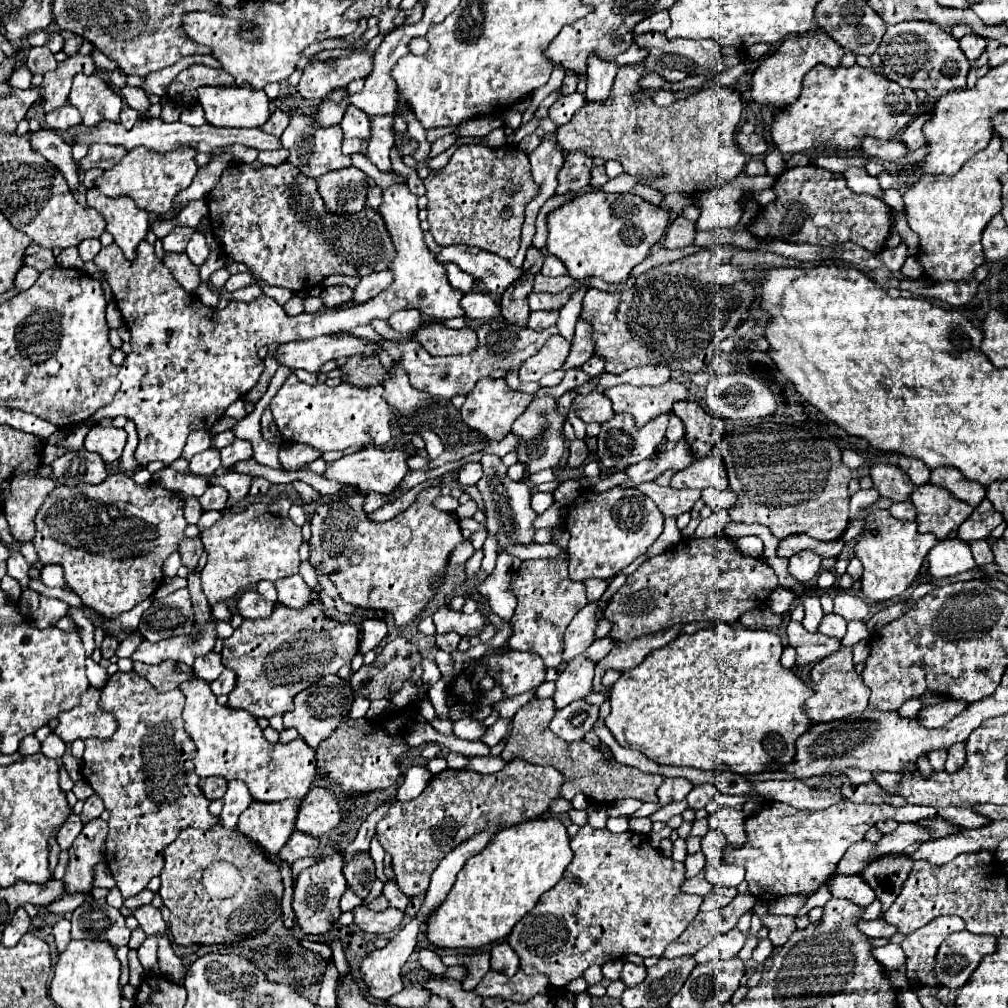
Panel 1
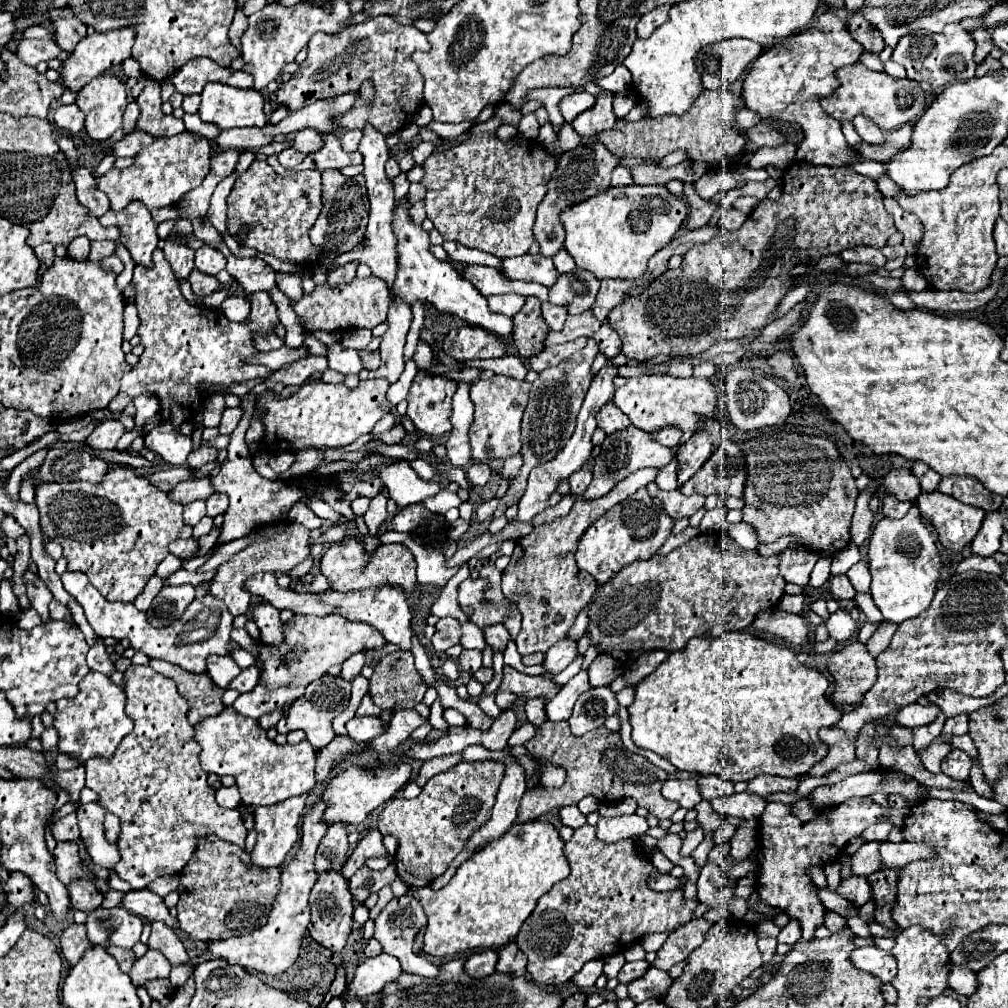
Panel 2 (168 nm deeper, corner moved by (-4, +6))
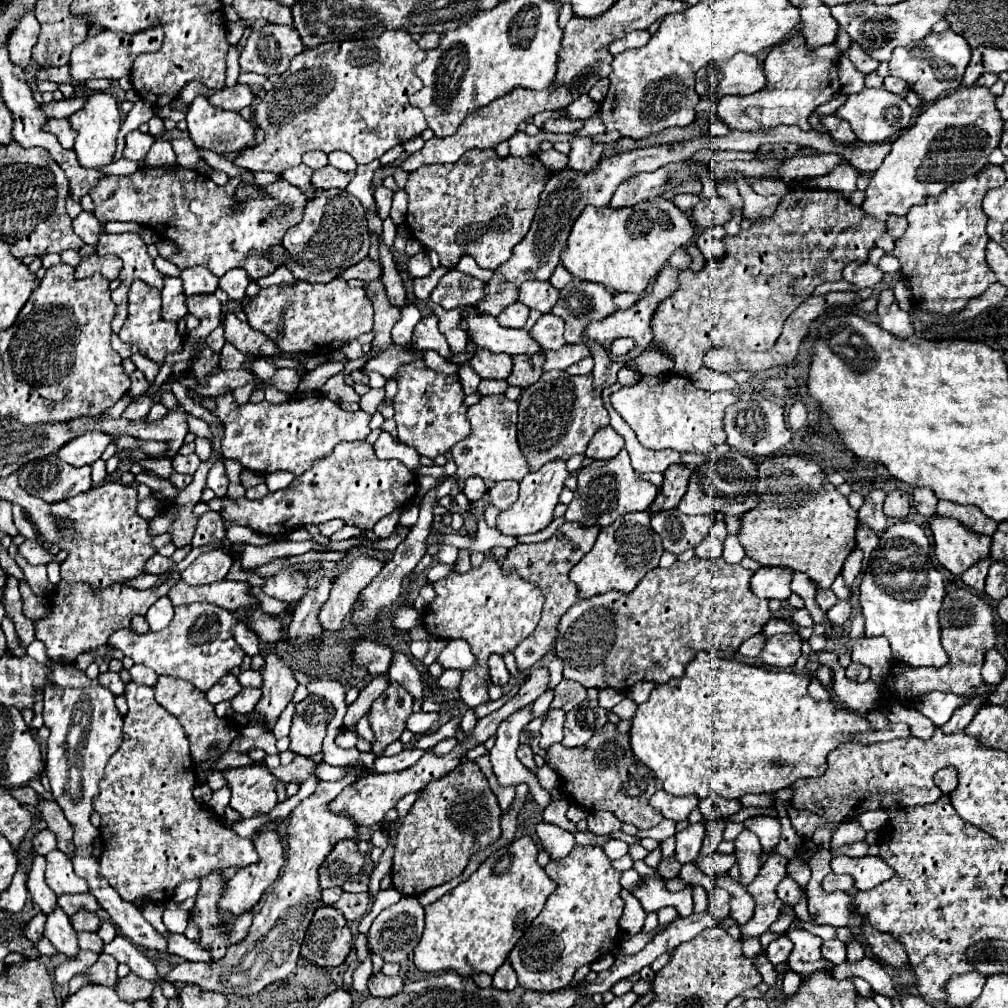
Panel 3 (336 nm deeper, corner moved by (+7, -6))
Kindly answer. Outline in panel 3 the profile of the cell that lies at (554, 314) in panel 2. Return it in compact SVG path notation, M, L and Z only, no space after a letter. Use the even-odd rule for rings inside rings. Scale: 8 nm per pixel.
M544 314L534 324L532 338L540 342L544 350L558 350L564 344L564 320L552 314Z

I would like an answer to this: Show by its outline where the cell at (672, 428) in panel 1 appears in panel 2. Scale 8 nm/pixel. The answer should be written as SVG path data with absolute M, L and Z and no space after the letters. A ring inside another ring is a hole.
M665 426L665 428L661 428L661 430L657 432L655 440L659 440L659 442L661 442L663 446L667 446L667 448L673 448L673 446L679 444L681 434L683 434L683 432L681 432L677 426Z

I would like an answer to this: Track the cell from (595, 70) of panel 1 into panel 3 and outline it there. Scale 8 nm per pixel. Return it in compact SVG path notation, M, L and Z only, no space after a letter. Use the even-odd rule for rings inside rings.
M574 138L568 168L576 172L592 172L604 158L604 144L594 144L590 138Z

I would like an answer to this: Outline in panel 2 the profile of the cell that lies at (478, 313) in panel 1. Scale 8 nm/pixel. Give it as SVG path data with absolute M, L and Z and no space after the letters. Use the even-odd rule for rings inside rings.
M493 294L493 296L487 296L487 304L489 304L489 310L491 312L497 312L497 314L505 314L505 316L515 316L521 306L525 304L525 298L523 296L515 296L515 294Z

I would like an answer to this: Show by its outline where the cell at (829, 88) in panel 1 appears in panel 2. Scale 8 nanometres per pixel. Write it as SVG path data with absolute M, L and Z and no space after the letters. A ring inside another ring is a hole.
M861 62L839 68L835 76L841 82L839 88L831 96L819 98L819 102L823 110L839 122L851 122L855 116L861 114L871 118L881 130L897 130L903 124L917 120L925 110L925 92L915 80L897 80L885 72L873 72L865 68Z

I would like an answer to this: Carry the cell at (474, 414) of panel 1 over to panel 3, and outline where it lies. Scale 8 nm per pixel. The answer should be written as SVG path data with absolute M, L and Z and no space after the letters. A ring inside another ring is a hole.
M484 396L476 406L470 406L468 420L472 424L472 432L460 444L452 448L452 460L458 466L456 478L448 478L436 488L436 500L450 496L456 488L462 486L466 478L480 476L484 480L500 482L500 480L516 480L520 482L528 472L530 466L520 452L516 440L516 418L518 418L518 402L508 400L506 396Z

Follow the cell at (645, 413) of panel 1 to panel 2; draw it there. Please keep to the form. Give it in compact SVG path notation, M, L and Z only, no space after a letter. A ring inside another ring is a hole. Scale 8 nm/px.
M635 376L635 378L613 378L615 396L613 402L629 416L631 424L645 432L657 432L667 424L675 424L681 430L695 432L699 428L699 416L715 416L719 404L717 388L705 378L675 378L663 376Z

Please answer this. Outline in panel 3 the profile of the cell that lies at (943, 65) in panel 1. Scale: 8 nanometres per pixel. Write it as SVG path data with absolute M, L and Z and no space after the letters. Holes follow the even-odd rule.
M952 30L931 32L918 46L912 48L896 48L890 58L890 74L906 80L910 88L926 102L934 102L962 86L964 70L970 62L970 46L968 42Z

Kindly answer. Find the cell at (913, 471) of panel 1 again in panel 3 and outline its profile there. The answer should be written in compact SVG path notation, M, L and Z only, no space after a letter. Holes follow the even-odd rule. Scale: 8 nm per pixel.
M930 488L914 490L914 508L918 514L922 514L926 518L936 516L936 504L938 504L938 498L934 496L934 492Z

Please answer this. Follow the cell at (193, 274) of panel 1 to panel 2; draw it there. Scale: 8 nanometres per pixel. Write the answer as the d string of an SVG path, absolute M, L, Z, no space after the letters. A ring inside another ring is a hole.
M193 268L191 270L191 274L189 274L189 284L191 284L191 290L193 290L193 294L195 296L207 296L207 294L211 294L211 292L215 292L217 290L217 286L219 286L219 282L217 282L217 278L215 276L207 276L207 274L203 274L203 272L199 272L197 268Z

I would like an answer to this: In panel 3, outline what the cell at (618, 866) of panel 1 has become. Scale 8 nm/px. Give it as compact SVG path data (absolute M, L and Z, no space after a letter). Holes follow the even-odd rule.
M576 846L564 860L550 862L546 874L556 882L556 890L546 900L544 910L534 918L528 932L510 954L510 964L524 988L556 992L568 988L580 966L596 962L620 944L618 918L624 900L620 898L620 872L612 868L608 856L598 846Z

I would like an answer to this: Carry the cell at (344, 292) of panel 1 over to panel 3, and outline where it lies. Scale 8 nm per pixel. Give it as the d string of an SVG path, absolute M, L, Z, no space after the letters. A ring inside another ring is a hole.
M366 258L366 260L358 262L356 266L348 268L346 272L342 272L342 278L344 278L344 280L360 278L360 280L364 280L364 282L372 282L372 280L378 280L378 278L380 278L380 274L382 274L380 268L382 268L380 264L376 264L374 260Z

